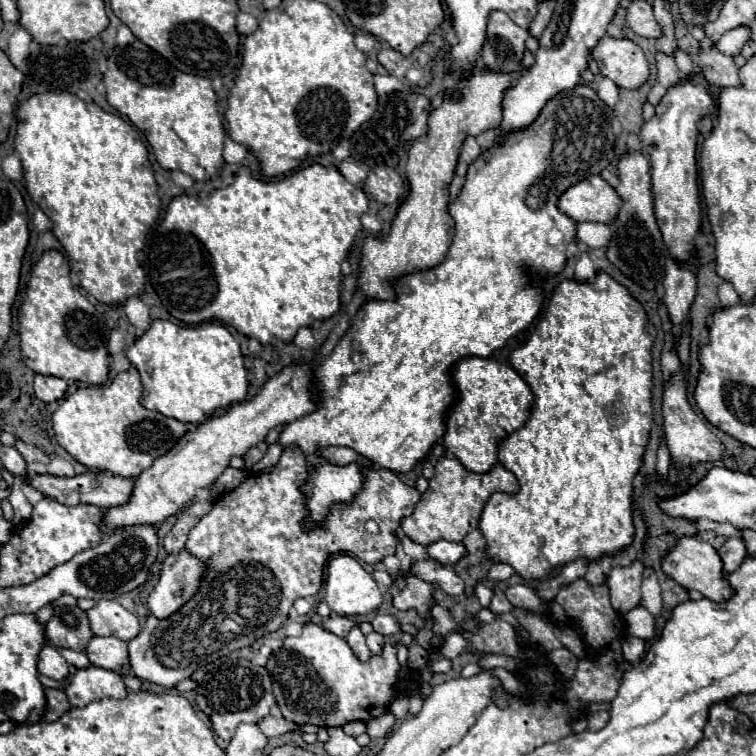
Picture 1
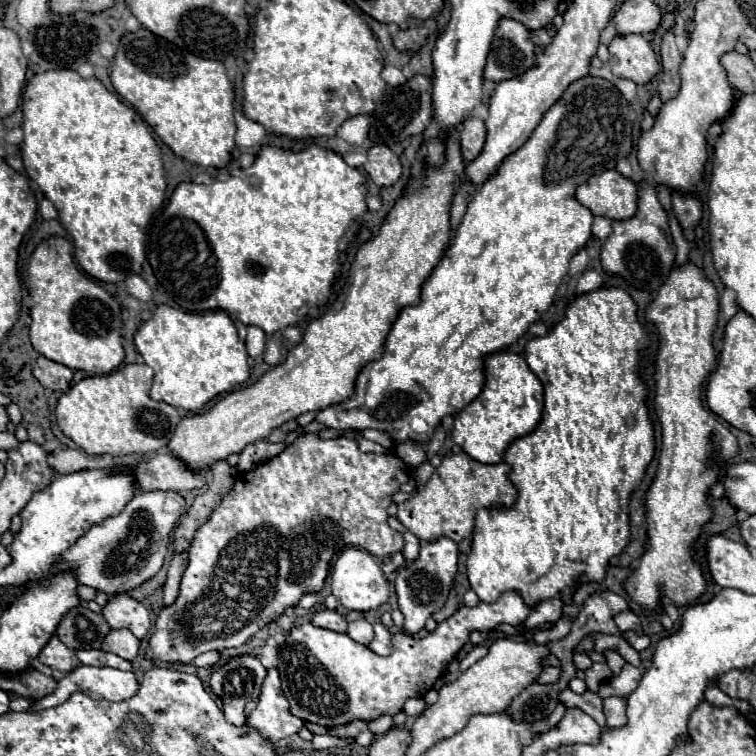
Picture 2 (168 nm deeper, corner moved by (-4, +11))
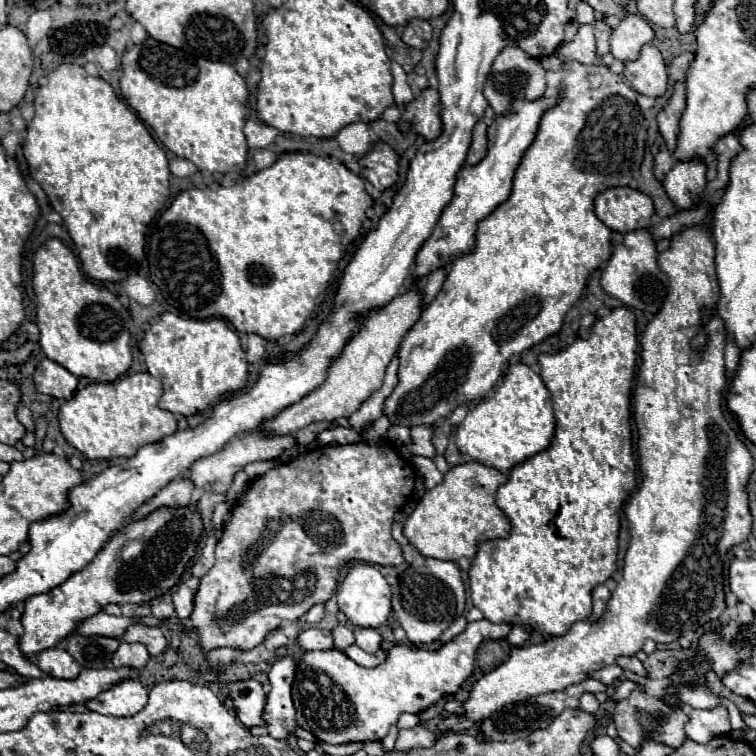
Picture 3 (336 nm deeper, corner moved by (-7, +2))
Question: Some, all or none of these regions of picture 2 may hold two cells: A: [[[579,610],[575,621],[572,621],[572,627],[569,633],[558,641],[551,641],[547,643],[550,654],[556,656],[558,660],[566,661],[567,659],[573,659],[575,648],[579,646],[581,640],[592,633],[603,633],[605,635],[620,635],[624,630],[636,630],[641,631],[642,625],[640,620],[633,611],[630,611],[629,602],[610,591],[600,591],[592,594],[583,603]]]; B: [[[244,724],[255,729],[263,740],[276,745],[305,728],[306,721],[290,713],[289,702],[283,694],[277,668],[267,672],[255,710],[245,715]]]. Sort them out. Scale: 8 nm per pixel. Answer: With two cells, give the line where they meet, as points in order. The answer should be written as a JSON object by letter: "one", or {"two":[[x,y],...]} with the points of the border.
{"A":{"two":[[629,610],[621,610],[612,617],[614,623],[622,630]]},"B":"one"}

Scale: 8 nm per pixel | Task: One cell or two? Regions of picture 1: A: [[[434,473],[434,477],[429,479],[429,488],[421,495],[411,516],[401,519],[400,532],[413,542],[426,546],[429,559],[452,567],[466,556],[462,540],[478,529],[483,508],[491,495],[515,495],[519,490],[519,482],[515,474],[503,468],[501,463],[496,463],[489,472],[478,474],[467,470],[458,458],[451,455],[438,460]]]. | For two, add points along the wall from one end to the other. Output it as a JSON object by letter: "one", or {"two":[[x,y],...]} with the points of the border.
{"A":{"two":[[461,543],[438,539],[426,547]]}}

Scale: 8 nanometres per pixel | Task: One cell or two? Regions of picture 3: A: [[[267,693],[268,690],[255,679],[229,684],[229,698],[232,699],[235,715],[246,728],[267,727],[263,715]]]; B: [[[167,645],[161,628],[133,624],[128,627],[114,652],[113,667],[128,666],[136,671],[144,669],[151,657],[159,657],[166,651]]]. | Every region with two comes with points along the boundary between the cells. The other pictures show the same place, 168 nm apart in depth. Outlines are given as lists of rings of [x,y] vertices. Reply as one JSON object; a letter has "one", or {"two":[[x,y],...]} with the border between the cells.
{"A":"one","B":{"two":[[121,641],[139,642],[147,649],[151,656]]}}

